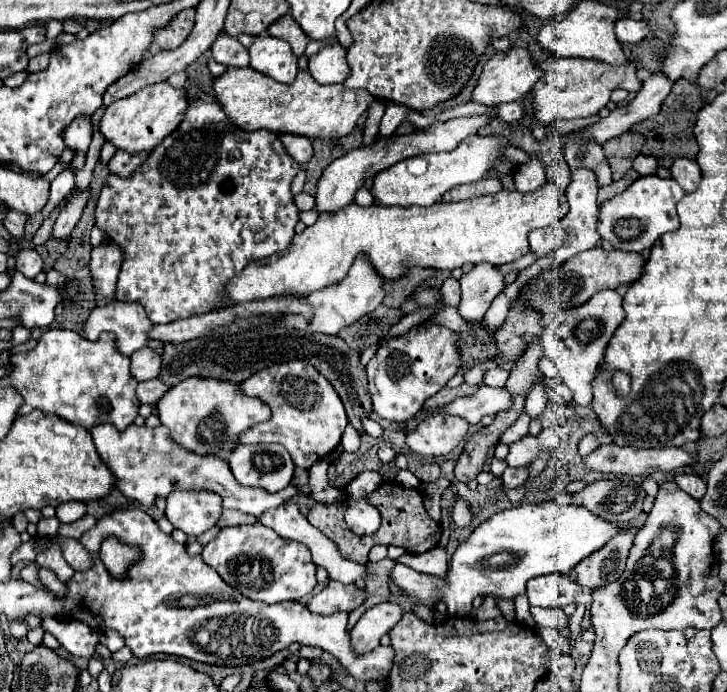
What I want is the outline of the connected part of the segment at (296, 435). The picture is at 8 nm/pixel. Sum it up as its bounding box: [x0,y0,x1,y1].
[238,361,348,469]

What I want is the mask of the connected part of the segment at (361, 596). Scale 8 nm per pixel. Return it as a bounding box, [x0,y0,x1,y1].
[306,581,366,615]

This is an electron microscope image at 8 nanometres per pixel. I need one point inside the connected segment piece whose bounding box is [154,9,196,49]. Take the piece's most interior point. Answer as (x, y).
(177, 32)

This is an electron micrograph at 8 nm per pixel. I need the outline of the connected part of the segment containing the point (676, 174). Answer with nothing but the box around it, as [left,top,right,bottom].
[670,159,700,193]

